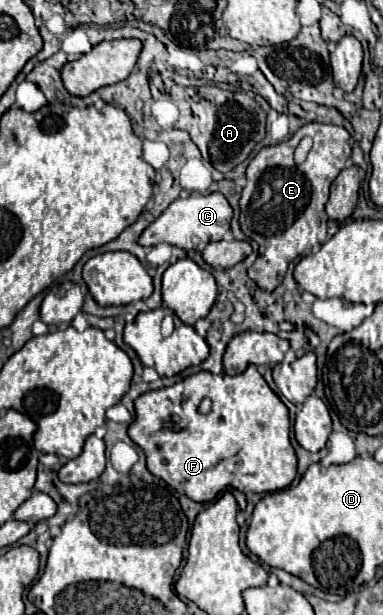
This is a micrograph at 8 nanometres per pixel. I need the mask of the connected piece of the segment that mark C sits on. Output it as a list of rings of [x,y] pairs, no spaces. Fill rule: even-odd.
[[[191,193],[189,197],[179,197],[175,199],[139,237],[139,243],[143,247],[153,247],[159,243],[169,243],[169,245],[177,245],[185,251],[189,249],[197,249],[199,245],[207,245],[209,241],[221,241],[223,235],[229,231],[229,223],[231,223],[231,207],[227,203],[227,199],[221,193],[207,193],[207,195],[199,195],[199,193]]]

